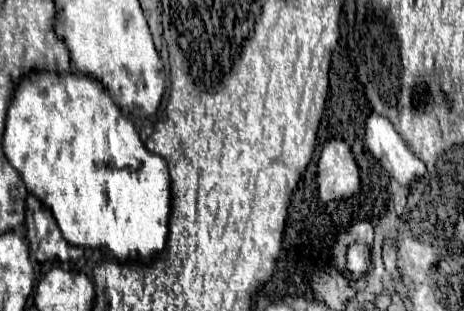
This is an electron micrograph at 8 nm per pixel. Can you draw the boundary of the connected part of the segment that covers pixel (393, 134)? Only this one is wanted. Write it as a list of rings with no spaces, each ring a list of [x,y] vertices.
[[[369,114],[365,122],[365,146],[405,188],[425,174],[425,164],[409,150],[409,146],[405,146],[393,124],[379,114]]]

